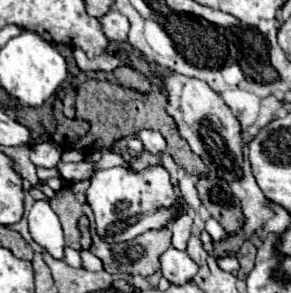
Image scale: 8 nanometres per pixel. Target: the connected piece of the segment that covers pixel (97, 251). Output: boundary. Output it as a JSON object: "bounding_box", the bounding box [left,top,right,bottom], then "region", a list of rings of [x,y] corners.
{"bounding_box":[91,224,171,276],"region":[[[91,224],[93,246],[91,252],[101,258],[103,268],[109,274],[139,274],[149,276],[159,270],[159,256],[171,246],[171,230],[149,230],[131,242],[123,244],[107,244],[95,232],[95,224]]]}

